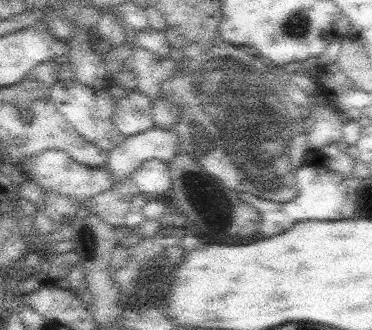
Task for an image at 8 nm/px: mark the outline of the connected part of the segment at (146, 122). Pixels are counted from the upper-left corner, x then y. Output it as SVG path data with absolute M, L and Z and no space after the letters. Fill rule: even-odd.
M137 88L127 93L126 97L117 98L113 122L125 138L141 134L155 126L152 114L153 102Z

